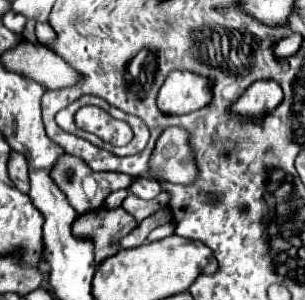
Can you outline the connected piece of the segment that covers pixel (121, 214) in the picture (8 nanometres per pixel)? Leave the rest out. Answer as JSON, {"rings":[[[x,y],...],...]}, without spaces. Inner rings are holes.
{"rings":[[[95,209],[91,213],[83,213],[75,219],[75,225],[71,225],[71,231],[75,237],[83,237],[93,241],[95,247],[95,267],[101,265],[103,259],[113,257],[117,251],[121,251],[119,241],[135,229],[137,221],[123,209]]]}

